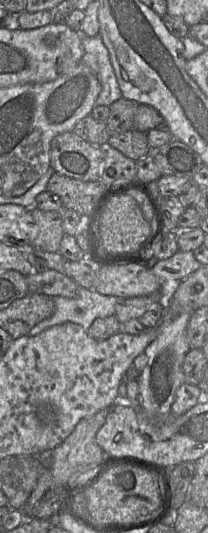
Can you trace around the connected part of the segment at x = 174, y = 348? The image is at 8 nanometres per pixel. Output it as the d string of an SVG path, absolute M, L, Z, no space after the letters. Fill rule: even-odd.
M165 302L165 313L157 325L157 336L144 351L148 362L140 373L138 384L142 397L142 412L150 420L168 418L176 392L185 382L183 363L186 354L191 349L187 341L187 325L191 315L190 313L182 313L178 316L169 314Z

